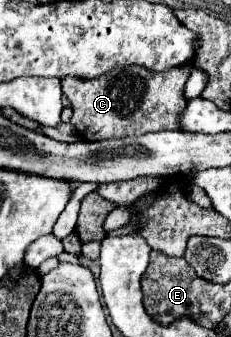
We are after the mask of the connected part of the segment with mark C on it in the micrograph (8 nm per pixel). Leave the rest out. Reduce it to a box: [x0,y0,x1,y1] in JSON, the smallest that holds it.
[63,64,191,140]

